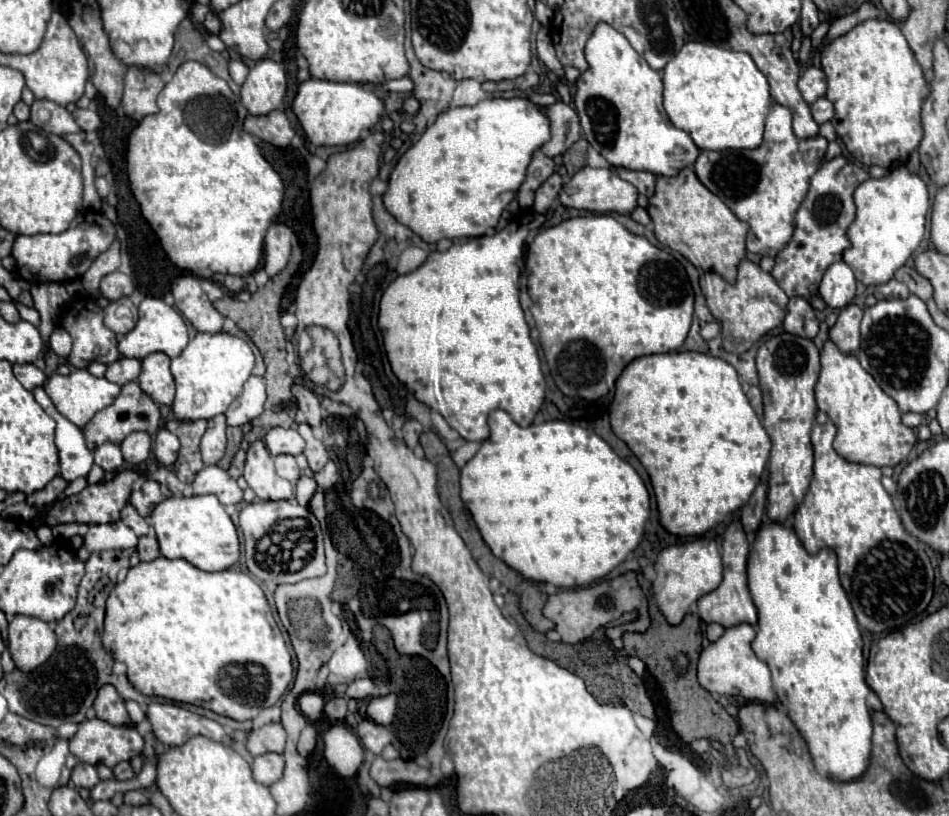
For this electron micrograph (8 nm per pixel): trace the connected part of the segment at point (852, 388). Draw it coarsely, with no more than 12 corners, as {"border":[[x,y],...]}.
{"border":[[821,349],[817,407],[847,461],[895,467],[917,441],[855,355]]}

